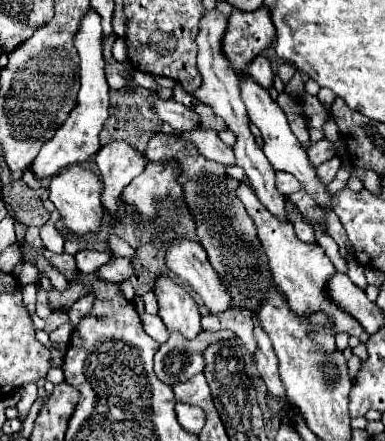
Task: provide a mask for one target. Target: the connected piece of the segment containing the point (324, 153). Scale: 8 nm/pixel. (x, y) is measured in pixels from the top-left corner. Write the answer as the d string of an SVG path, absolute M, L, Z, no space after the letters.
M322 139L322 141L318 141L318 143L312 143L310 147L308 147L308 157L310 157L310 161L312 161L312 165L322 165L324 161L328 161L328 159L332 159L336 155L336 151L334 151L334 147L332 147L332 143L328 141L328 139Z

